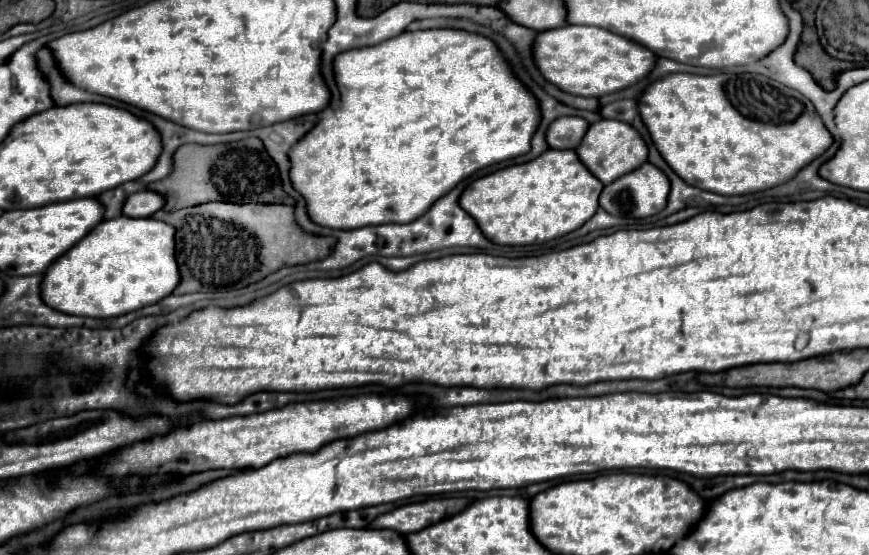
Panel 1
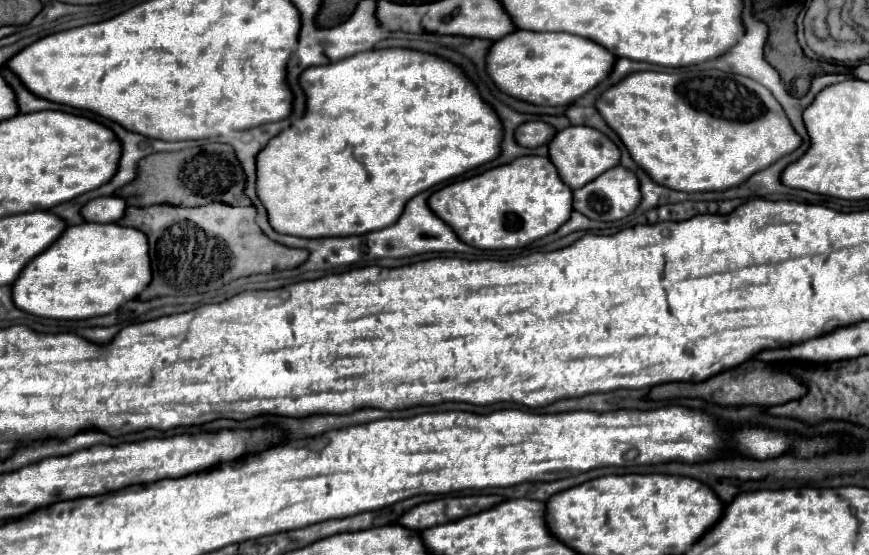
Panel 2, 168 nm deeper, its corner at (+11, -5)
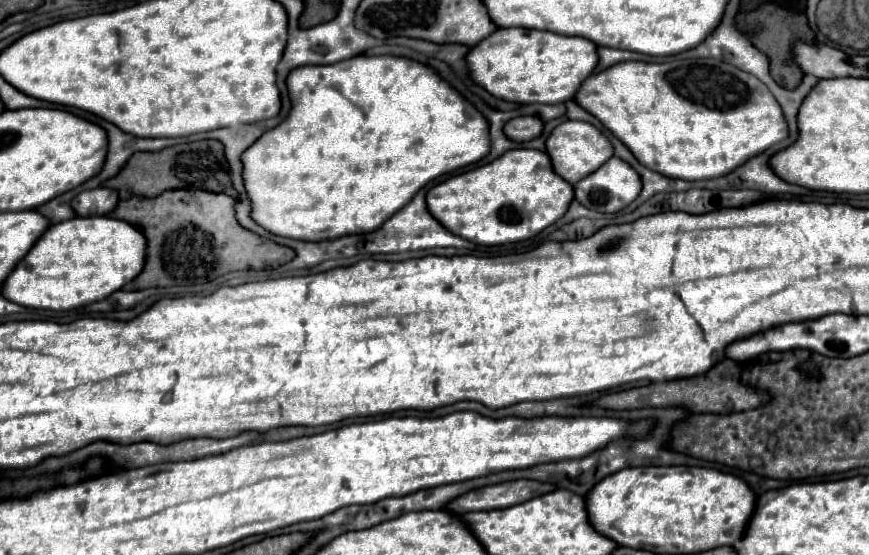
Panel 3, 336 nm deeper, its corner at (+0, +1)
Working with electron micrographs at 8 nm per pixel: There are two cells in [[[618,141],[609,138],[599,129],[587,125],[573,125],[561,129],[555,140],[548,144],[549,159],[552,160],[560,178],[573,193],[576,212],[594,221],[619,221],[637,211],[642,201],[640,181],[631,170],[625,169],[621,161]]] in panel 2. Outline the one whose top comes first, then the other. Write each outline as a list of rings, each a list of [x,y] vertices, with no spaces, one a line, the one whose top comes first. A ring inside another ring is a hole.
[[[573,125],[561,129],[555,135],[555,140],[548,144],[549,159],[552,160],[560,178],[572,190],[584,187],[590,181],[596,180],[602,173],[621,165],[621,152],[618,141],[609,138],[599,129],[587,125]]]
[[[618,165],[616,168],[609,169],[608,172],[602,173],[594,181],[590,181],[578,190],[574,190],[573,193],[573,207],[576,212],[588,217],[588,219],[594,219],[594,221],[619,221],[621,219],[627,218],[637,211],[640,203],[642,201],[642,191],[640,187],[640,181],[631,170],[625,169],[624,166]]]

